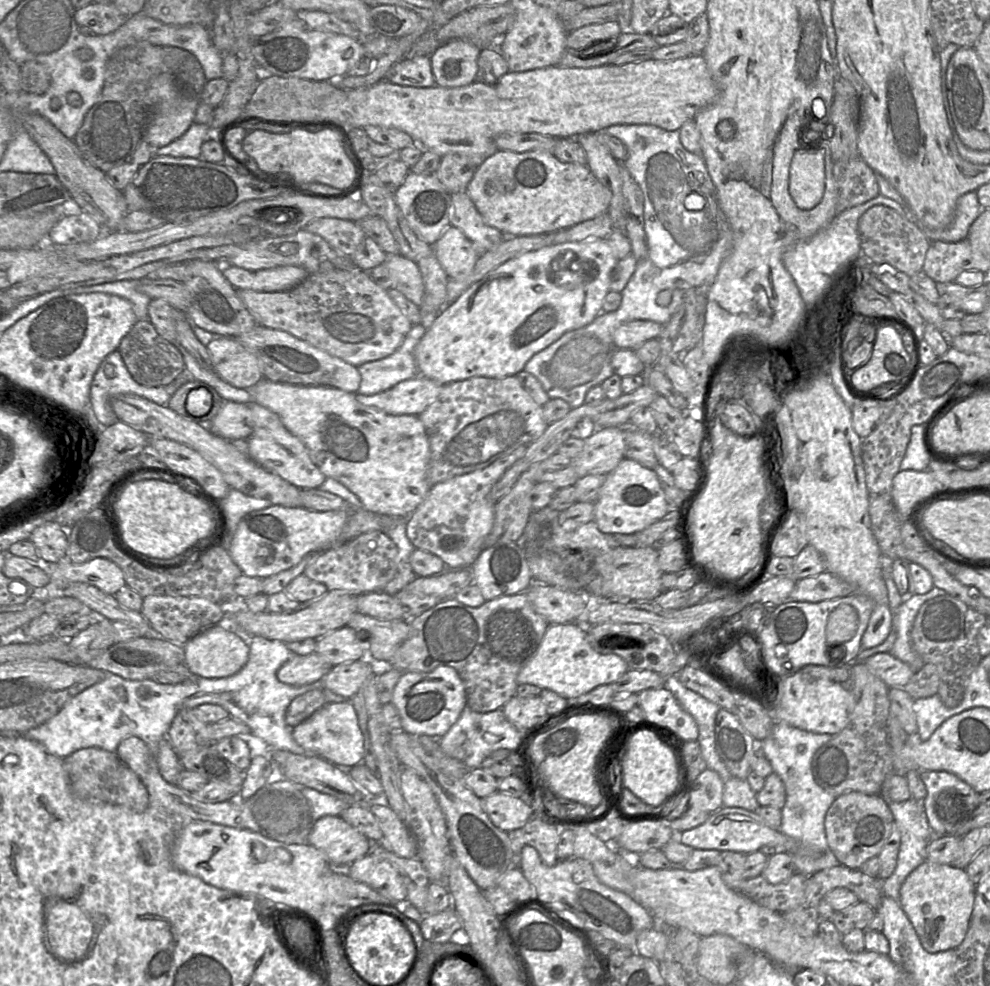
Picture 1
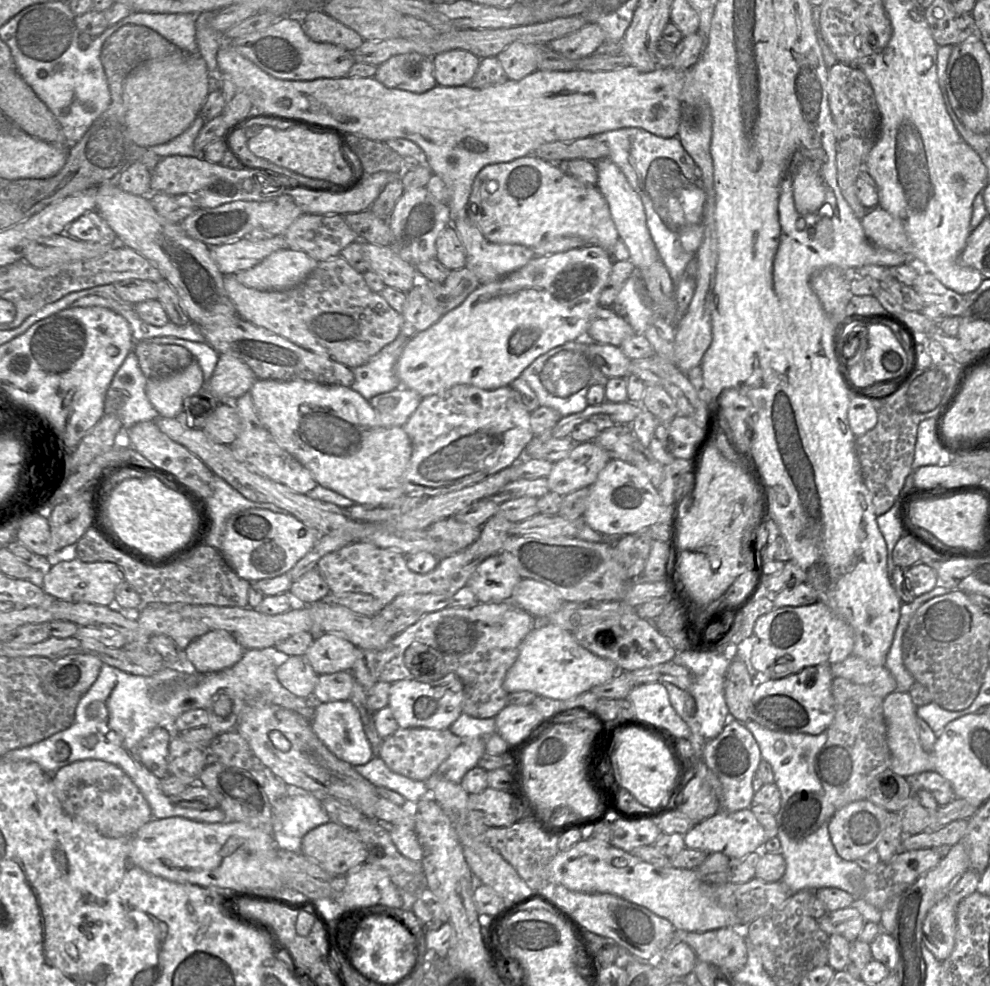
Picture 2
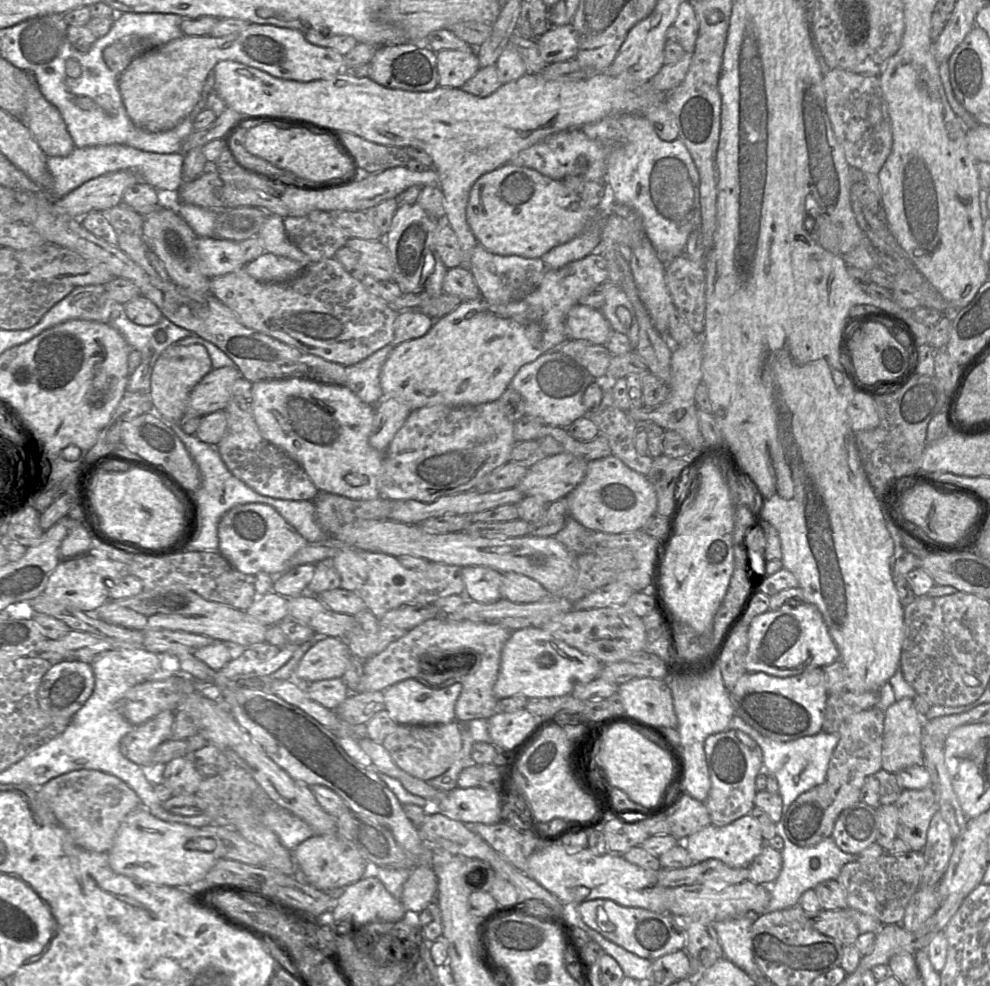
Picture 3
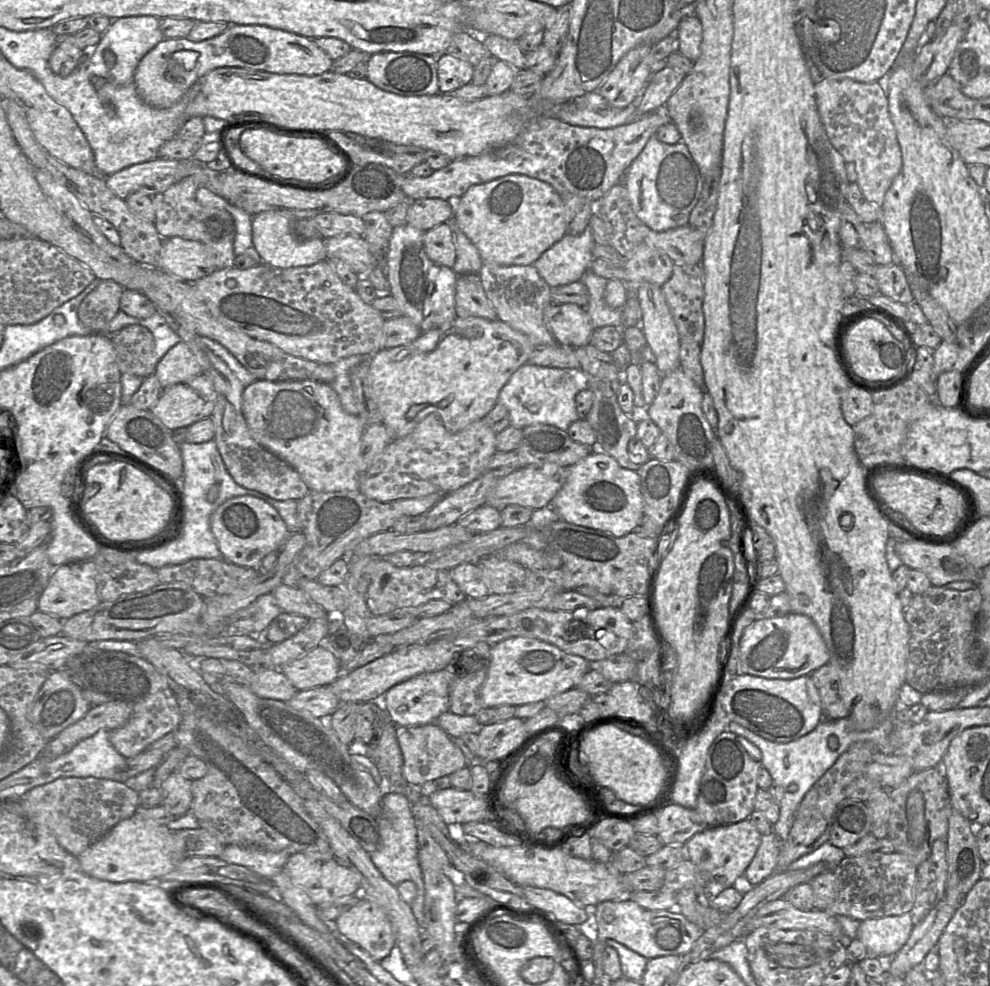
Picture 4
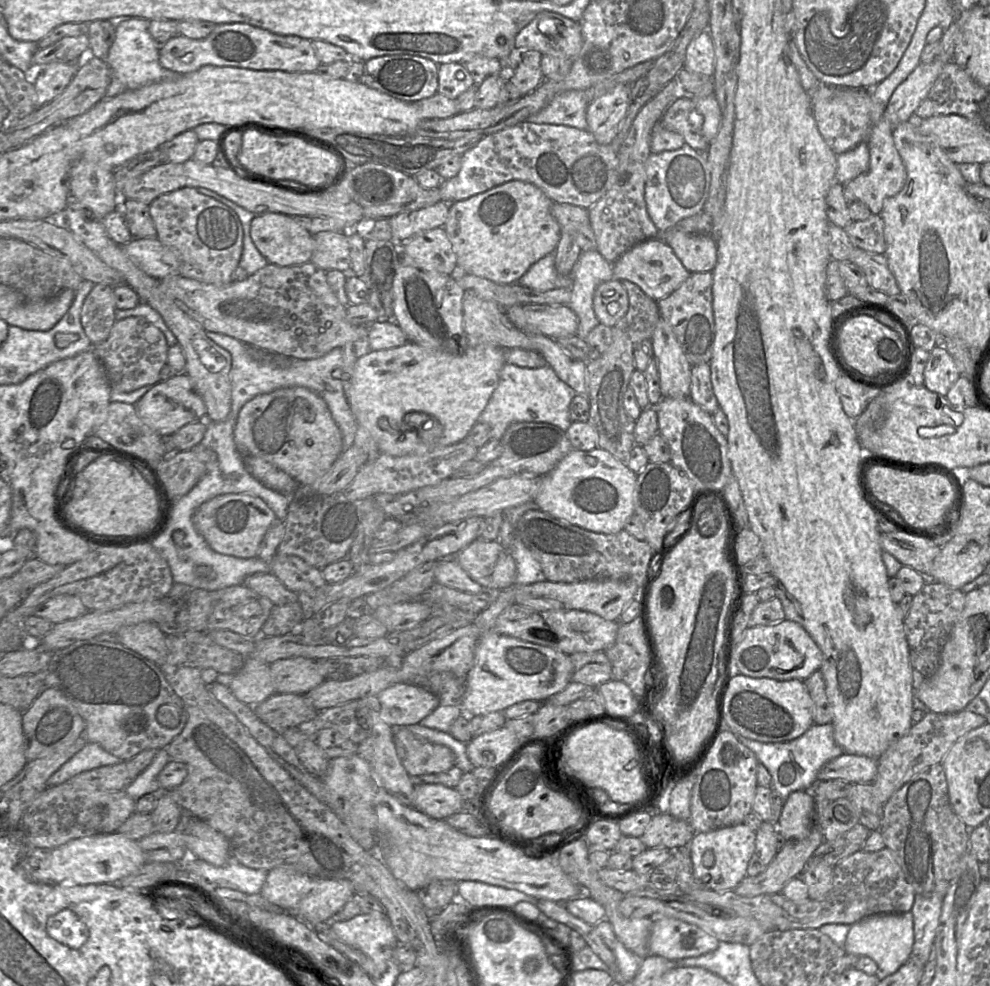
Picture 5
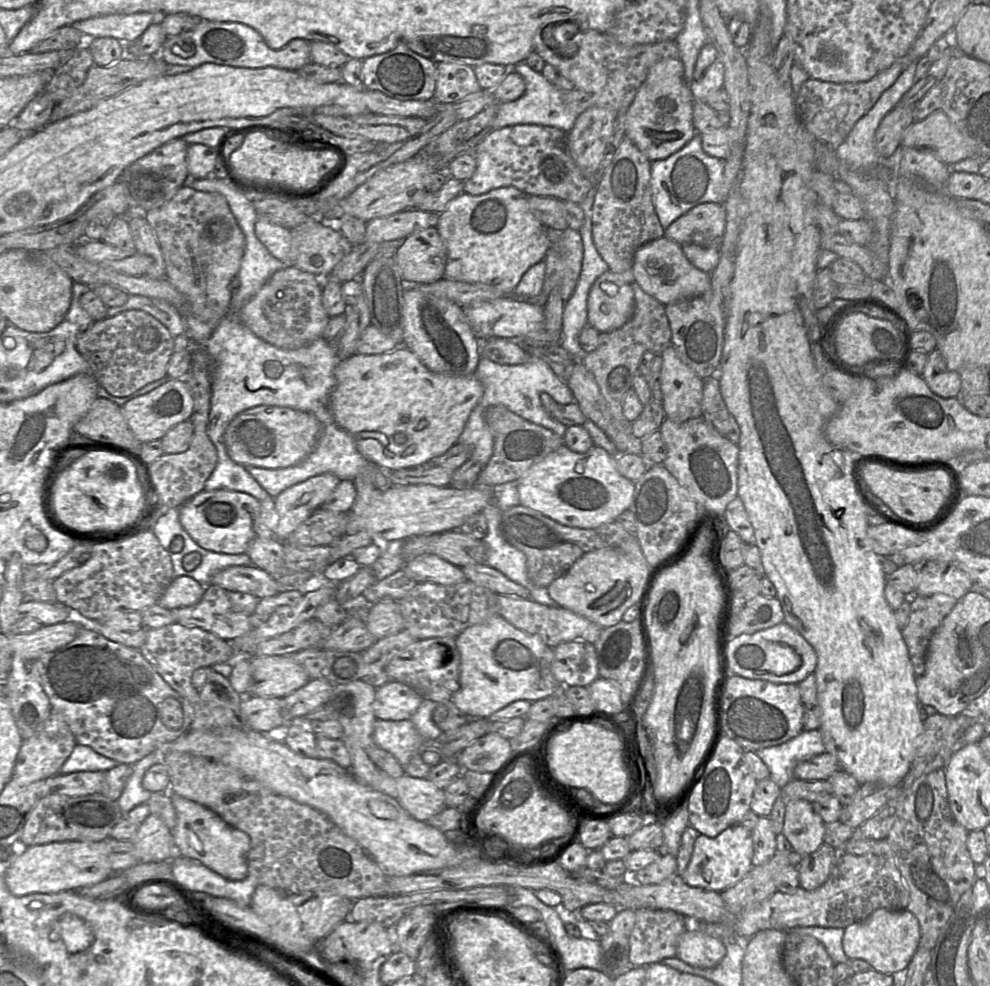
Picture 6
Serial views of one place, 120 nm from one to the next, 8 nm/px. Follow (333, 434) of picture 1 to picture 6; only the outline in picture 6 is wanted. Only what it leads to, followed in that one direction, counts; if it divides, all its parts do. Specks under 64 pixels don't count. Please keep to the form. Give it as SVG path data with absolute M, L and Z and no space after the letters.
M259 405L235 416L223 438L227 453L234 462L242 466L278 469L304 460L316 446L320 433L321 424L312 413L289 407Z

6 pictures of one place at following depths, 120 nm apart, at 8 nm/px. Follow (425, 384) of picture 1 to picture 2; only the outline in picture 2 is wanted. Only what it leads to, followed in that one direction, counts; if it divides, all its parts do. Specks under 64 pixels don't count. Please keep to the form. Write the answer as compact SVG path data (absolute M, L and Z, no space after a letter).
M400 386L390 392L374 396L369 401L380 424L384 427L402 427L422 401L415 390Z

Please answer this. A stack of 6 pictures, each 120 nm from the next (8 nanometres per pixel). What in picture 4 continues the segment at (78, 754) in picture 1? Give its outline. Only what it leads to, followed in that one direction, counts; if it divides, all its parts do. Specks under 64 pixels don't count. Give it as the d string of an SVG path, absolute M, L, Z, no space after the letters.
M62 777L30 790L22 799L28 817L53 833L59 844L78 857L92 843L140 807L139 793L123 782L96 777Z

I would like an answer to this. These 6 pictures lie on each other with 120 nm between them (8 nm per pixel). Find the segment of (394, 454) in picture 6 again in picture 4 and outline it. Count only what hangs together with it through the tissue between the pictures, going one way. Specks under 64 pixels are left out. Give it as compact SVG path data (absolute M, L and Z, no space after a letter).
M456 317L425 333L409 344L383 348L370 355L365 393L376 403L391 441L405 437L430 413L439 414L445 429L456 433L483 419L497 402L499 392L511 375L526 364L536 346L529 337L505 322L482 317Z

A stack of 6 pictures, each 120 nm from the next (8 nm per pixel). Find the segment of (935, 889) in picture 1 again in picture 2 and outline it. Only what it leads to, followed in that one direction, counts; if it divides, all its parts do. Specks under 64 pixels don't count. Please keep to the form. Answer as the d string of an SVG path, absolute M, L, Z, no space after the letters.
M945 896L930 908L923 922L922 942L941 962L950 956L954 948L957 905Z

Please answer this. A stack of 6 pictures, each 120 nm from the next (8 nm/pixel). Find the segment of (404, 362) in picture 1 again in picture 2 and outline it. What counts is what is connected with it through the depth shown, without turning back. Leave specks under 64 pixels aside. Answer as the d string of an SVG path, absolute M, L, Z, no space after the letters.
M399 335L364 365L353 368L355 380L351 388L366 400L399 388L396 364L409 339Z

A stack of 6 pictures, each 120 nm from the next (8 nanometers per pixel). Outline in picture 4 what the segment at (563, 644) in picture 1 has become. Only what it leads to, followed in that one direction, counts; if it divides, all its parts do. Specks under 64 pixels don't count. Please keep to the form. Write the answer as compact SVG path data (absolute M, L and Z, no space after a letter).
M524 636L507 638L492 645L487 676L480 688L482 707L546 701L576 687L589 669L587 660L550 643Z

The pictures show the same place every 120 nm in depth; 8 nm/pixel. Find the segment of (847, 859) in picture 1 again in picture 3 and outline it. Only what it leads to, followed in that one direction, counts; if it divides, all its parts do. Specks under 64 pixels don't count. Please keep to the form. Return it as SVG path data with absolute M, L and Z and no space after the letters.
M857 802L840 813L831 835L840 850L852 855L875 843L877 836L877 810L863 802Z

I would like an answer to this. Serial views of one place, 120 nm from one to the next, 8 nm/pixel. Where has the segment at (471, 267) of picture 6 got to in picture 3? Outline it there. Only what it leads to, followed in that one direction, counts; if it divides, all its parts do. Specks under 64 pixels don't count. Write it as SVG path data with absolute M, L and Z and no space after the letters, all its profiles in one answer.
M506 164L482 175L474 183L467 203L466 219L478 243L489 252L501 256L541 258L552 248L580 234L596 215L596 210L587 207L579 195L562 181L530 168Z

